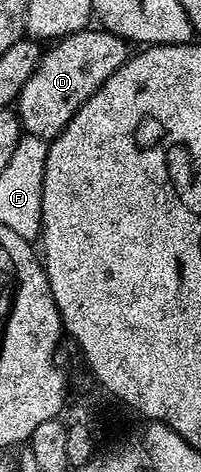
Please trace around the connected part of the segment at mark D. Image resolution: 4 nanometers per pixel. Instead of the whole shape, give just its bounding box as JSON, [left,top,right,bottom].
[17,27,129,139]

